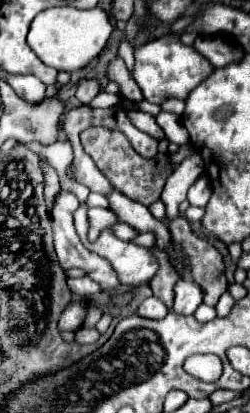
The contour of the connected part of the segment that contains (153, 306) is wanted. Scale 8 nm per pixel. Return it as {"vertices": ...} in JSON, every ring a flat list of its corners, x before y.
{"vertices":[[146,298,140,308,137,309,137,313,142,316,142,318,150,318,150,320,158,320,158,318,164,318,168,314,166,306,158,300,158,298]]}

